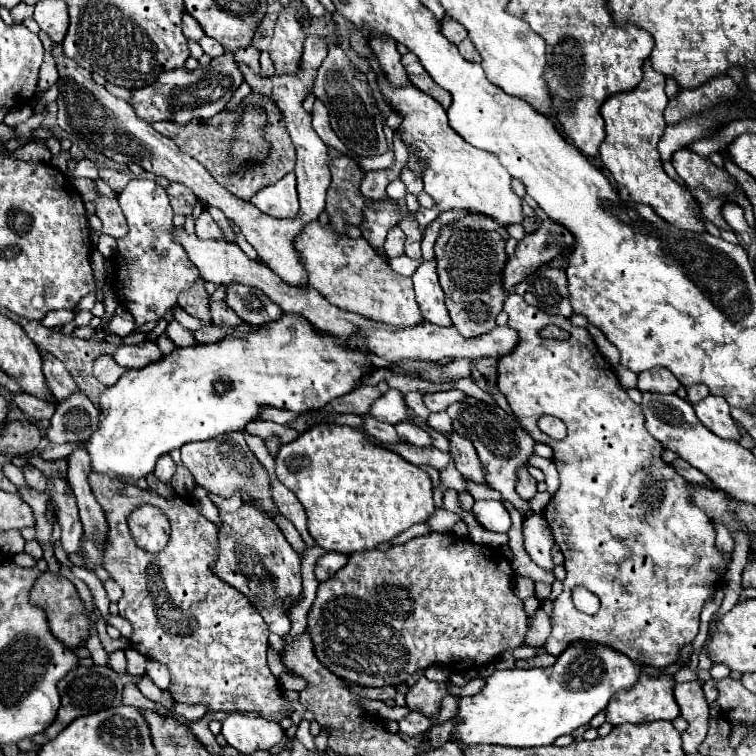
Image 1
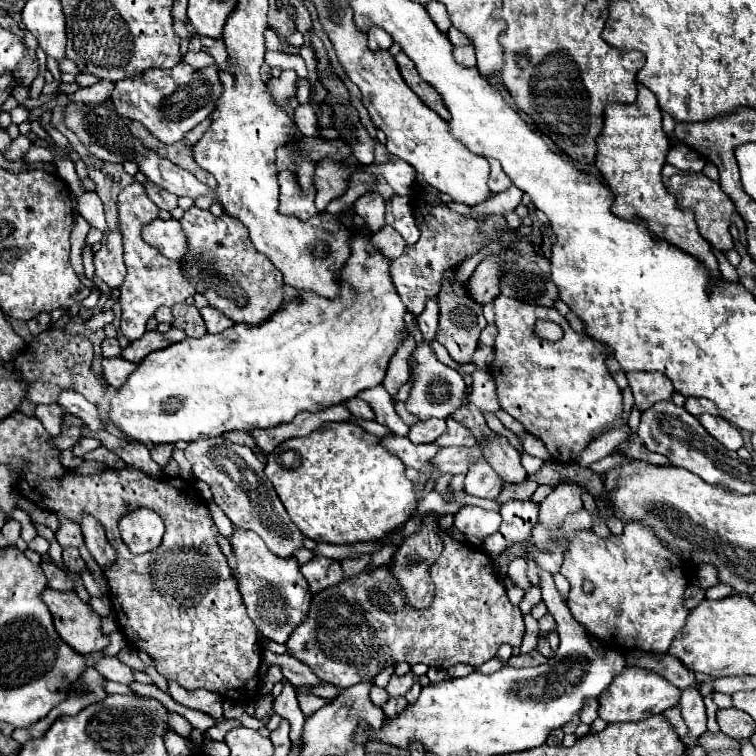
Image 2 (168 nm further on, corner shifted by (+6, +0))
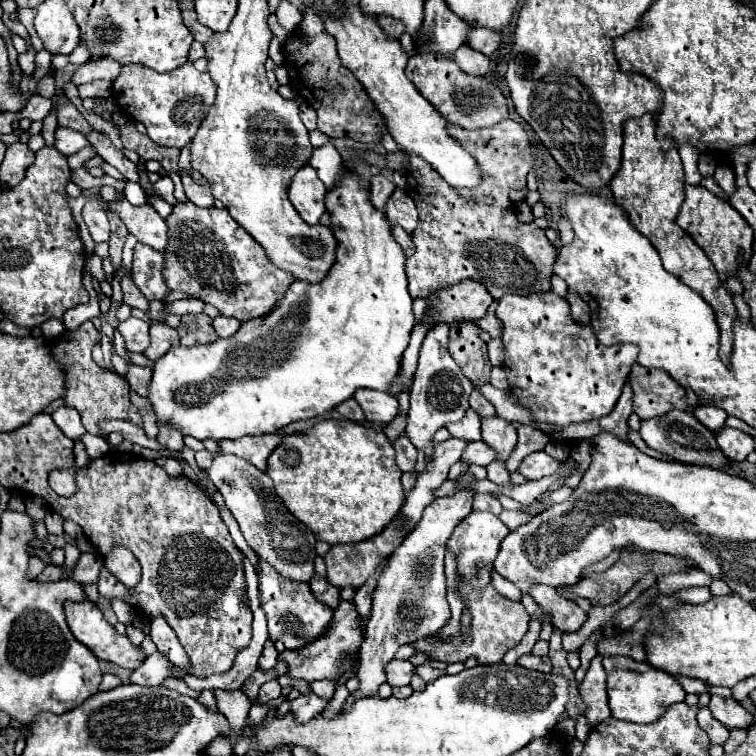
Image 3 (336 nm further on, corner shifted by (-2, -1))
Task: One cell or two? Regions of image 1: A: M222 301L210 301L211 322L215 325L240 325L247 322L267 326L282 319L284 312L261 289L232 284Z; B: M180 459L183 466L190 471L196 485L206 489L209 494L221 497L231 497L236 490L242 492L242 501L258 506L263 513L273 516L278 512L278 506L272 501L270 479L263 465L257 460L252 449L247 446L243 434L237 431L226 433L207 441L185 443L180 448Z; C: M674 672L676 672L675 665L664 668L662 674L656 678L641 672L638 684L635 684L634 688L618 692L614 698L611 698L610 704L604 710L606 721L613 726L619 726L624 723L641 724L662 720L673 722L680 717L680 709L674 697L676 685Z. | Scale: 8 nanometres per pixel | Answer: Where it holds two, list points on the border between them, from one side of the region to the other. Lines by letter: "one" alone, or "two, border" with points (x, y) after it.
A: two, border (224, 300), (233, 311), (242, 321)
B: one
C: one

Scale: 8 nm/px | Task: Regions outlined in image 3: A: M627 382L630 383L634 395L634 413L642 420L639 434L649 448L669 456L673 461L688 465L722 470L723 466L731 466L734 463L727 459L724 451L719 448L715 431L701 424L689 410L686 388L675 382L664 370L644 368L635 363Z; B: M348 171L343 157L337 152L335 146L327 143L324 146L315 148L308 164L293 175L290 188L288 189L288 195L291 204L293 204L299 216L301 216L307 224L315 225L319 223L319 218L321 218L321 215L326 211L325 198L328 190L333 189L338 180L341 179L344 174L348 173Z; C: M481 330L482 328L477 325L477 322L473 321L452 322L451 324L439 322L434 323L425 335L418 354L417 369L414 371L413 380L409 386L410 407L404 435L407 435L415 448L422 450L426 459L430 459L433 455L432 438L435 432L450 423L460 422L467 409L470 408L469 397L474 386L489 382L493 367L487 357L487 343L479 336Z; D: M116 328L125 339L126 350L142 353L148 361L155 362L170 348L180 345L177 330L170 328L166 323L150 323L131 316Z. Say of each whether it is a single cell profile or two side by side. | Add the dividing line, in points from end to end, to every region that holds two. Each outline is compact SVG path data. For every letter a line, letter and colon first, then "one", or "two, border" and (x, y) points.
A: two, border (688, 410), (673, 408), (666, 413), (649, 417), (642, 421)
B: two, border (308, 164), (313, 168), (318, 179), (328, 189)
C: two, border (448, 324), (448, 353), (460, 371), (475, 385)
D: two, border (150, 323), (149, 344), (142, 353)

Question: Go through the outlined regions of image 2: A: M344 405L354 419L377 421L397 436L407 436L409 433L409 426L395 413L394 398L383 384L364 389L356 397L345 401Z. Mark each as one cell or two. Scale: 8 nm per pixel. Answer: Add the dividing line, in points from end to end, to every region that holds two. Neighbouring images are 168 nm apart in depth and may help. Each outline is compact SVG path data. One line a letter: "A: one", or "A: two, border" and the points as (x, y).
A: two, border (356, 397), (358, 396), (368, 405), (374, 419)

